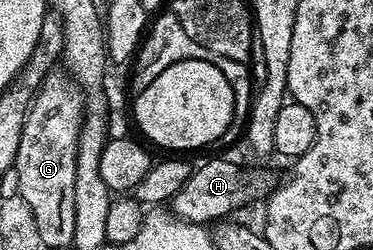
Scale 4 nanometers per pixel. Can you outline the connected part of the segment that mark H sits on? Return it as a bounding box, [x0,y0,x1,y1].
[171,158,279,226]

